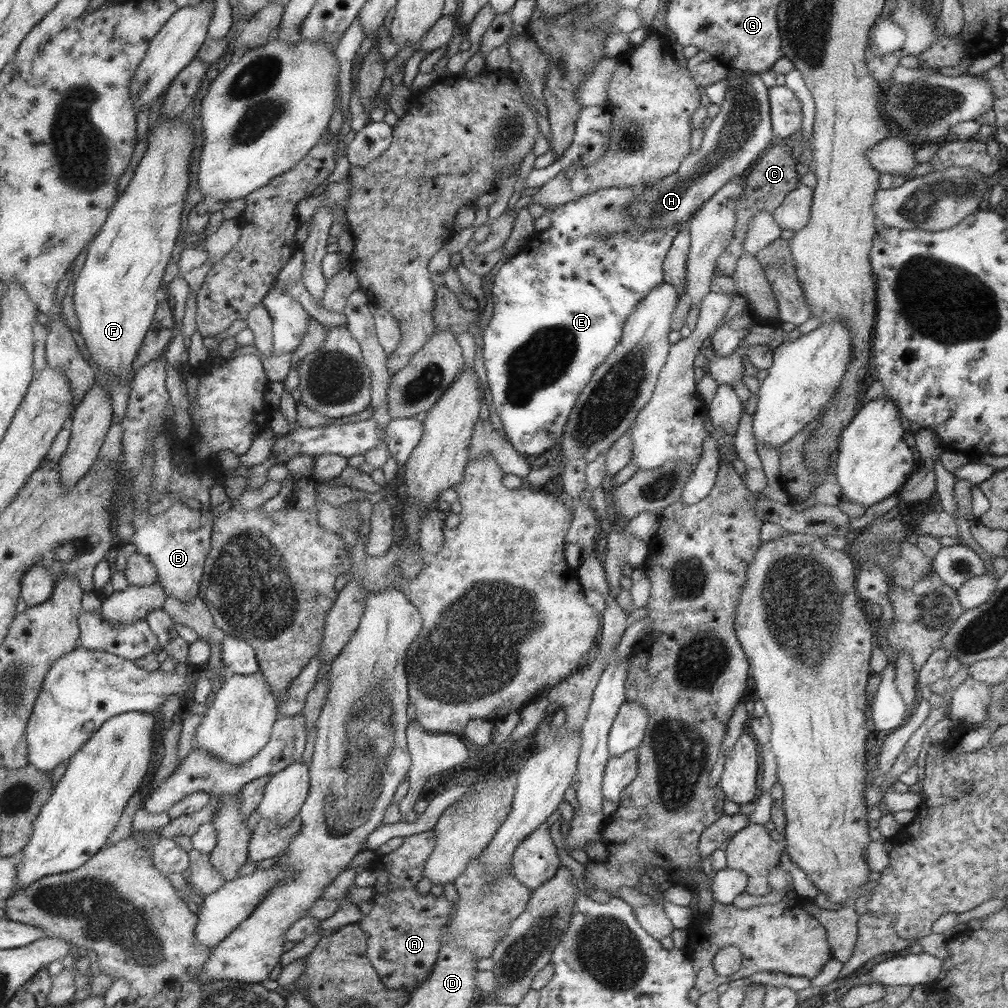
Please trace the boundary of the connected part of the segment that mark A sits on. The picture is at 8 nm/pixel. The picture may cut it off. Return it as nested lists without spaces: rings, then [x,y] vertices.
[[[432,830],[403,837],[397,849],[375,856],[369,869],[375,875],[372,906],[359,919],[358,926],[367,936],[366,956],[381,979],[381,983],[393,990],[410,993],[416,982],[423,982],[437,960],[439,929],[447,924],[452,903],[443,895],[419,895],[415,884],[423,878],[423,865],[433,850],[436,837]]]

